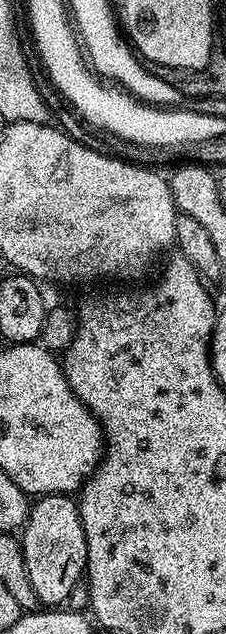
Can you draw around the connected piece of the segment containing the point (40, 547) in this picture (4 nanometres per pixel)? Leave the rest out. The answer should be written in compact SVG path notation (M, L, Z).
M44 494L29 507L26 524L21 527L20 541L24 568L39 603L58 608L69 603L74 586L83 581L86 572L86 537L80 520L78 503L69 494Z

